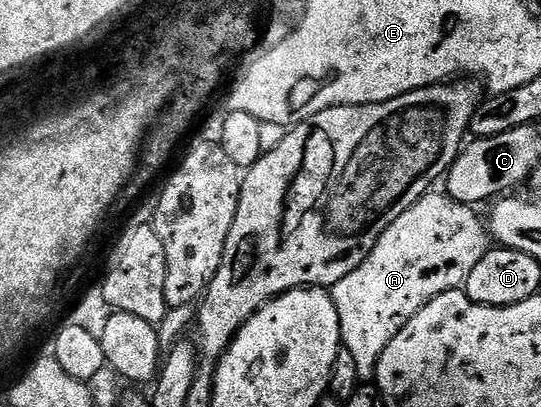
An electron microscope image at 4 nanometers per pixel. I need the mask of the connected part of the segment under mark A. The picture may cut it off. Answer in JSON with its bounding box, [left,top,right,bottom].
[331,193,491,380]

